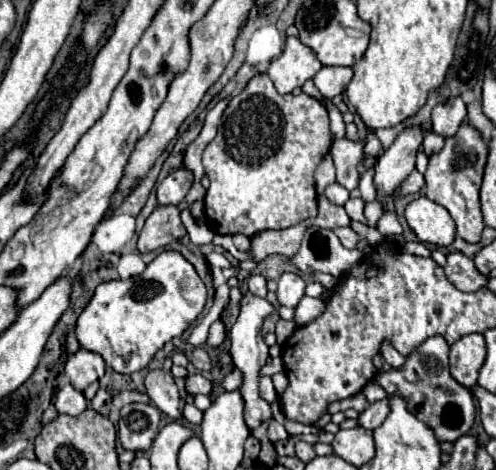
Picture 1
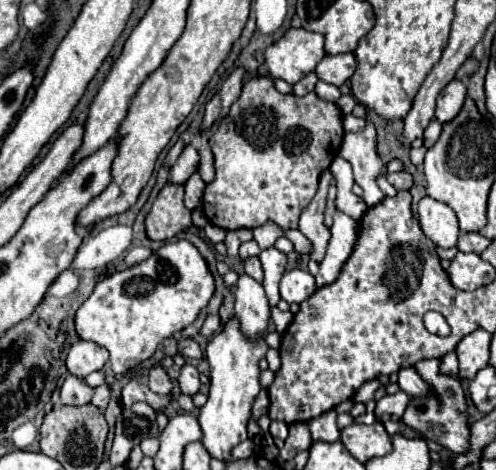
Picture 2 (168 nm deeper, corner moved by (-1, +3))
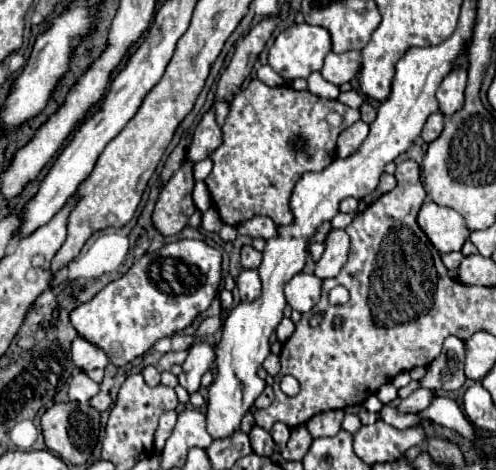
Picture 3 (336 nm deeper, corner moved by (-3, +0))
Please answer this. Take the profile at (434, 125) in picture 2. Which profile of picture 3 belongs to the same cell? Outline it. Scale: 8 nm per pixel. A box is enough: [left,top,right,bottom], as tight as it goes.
[421,112,443,144]

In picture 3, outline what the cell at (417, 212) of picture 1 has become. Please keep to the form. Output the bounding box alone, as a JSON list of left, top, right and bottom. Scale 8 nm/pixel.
[417,202,469,254]

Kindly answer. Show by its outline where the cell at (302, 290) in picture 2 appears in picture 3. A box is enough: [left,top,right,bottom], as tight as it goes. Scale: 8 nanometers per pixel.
[285,272,321,312]

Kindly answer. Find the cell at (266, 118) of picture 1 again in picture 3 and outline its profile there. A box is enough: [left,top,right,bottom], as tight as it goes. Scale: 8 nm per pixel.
[205,78,359,226]

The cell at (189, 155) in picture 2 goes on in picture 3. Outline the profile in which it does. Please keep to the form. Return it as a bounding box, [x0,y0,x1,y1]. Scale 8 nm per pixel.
[187,110,223,162]

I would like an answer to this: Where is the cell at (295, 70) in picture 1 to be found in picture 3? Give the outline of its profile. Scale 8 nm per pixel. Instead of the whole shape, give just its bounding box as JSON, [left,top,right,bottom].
[269,22,331,78]

